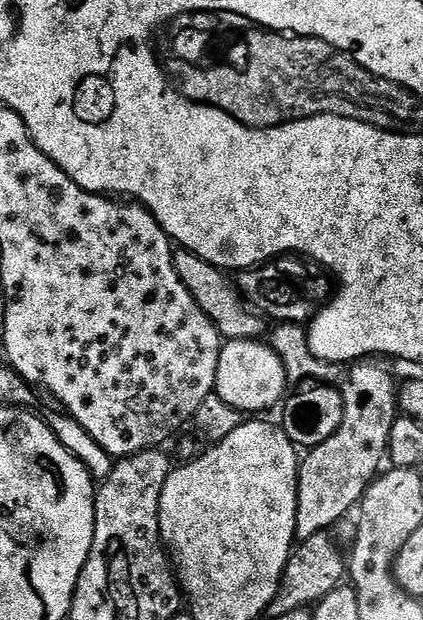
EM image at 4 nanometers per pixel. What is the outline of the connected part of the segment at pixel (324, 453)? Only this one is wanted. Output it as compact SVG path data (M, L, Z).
M365 358L353 363L344 376L344 384L339 385L342 398L342 422L338 430L326 442L311 449L300 461L298 478L298 510L296 511L296 540L309 540L319 532L327 533L331 524L336 524L348 511L355 509L369 484L381 471L380 463L385 463L390 430L398 418L398 383L383 368L383 363Z

